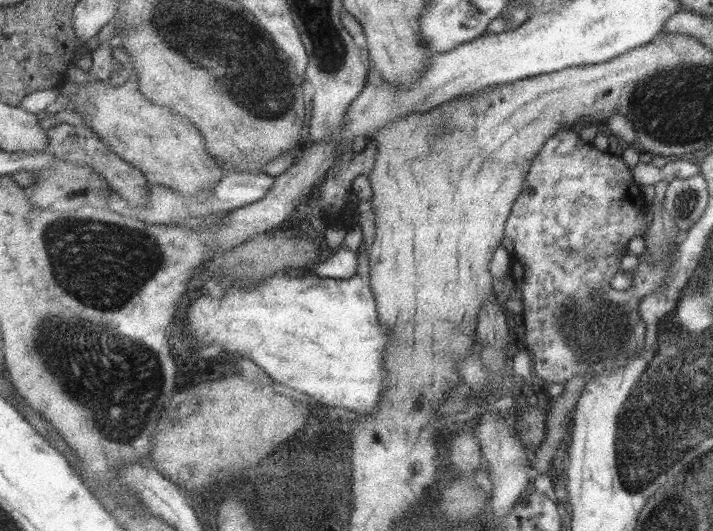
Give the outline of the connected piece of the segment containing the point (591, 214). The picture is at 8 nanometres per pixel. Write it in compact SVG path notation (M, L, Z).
M561 128L557 132L553 132L551 138L547 138L543 142L543 146L539 148L539 152L535 154L535 160L529 162L529 170L527 170L527 182L524 182L523 190L517 194L511 210L509 210L509 216L505 220L503 226L503 236L507 236L513 244L513 248L509 251L510 258L510 273L509 276L513 282L513 286L519 288L521 291L521 302L523 305L523 311L521 314L522 325L524 330L524 343L526 350L530 352L533 358L533 370L534 374L544 381L545 386L551 383L559 382L565 383L569 379L573 378L573 375L585 375L585 377L591 378L601 375L601 373L609 373L613 369L625 364L625 360L629 360L629 356L633 352L637 352L637 348L641 346L641 334L643 334L643 324L637 316L637 304L641 302L641 299L647 297L649 293L653 291L659 291L665 277L669 277L670 262L673 261L673 257L677 255L677 247L679 247L679 239L671 244L671 250L665 258L657 260L657 263L651 265L647 258L647 248L644 252L637 255L638 264L632 270L629 270L632 277L631 285L625 290L615 290L610 286L610 280L617 270L621 269L619 261L624 255L631 254L627 249L627 242L635 237L640 236L645 240L645 233L649 229L649 224L644 220L648 206L645 204L645 198L641 192L640 186L633 180L631 168L621 159L620 156L615 154L603 152L602 154L593 148L593 144L581 140L578 136L577 129Z

